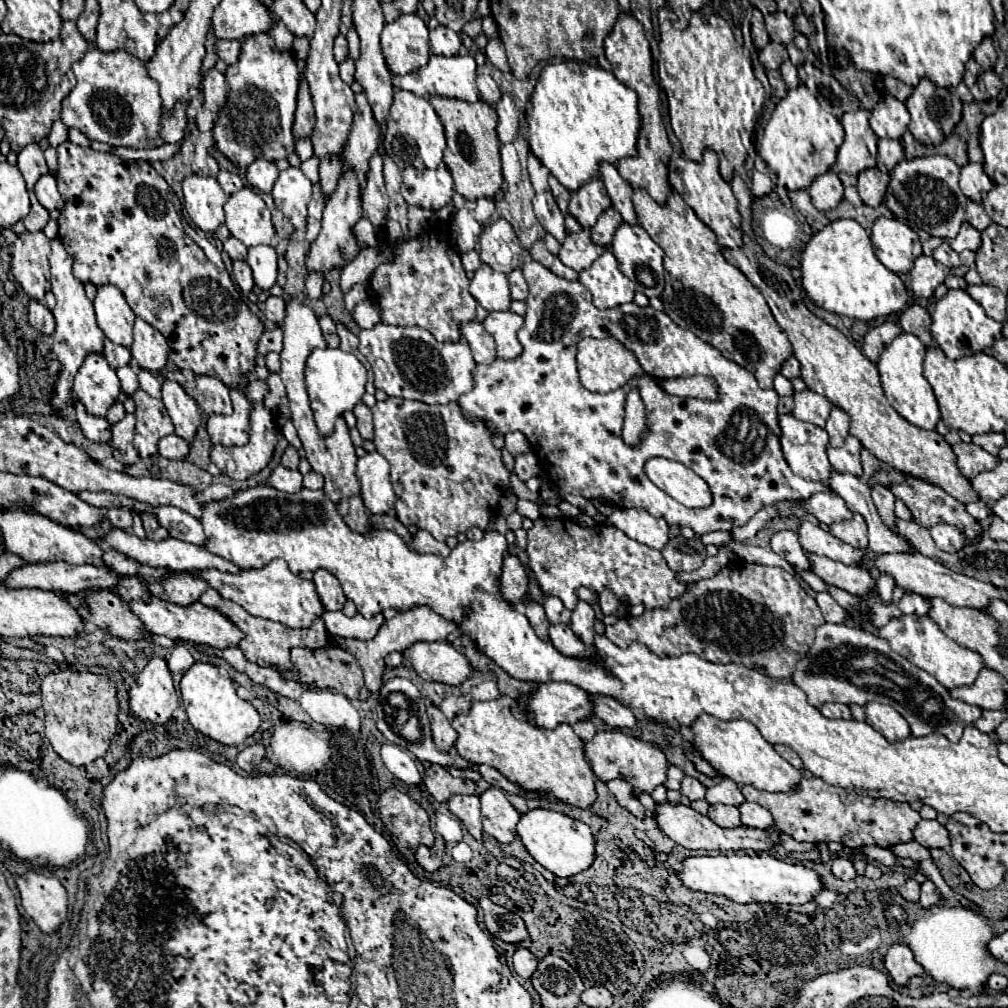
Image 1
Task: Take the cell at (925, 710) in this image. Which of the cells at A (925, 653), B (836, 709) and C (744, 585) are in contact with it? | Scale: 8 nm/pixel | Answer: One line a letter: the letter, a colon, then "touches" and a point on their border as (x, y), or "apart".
A: touches (911, 662)
B: touches (834, 702)
C: touches (808, 651)

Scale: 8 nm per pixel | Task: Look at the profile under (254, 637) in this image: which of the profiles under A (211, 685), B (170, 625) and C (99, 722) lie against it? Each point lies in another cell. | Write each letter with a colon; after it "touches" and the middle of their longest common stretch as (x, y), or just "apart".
A: apart
B: touches (226, 618)
C: apart

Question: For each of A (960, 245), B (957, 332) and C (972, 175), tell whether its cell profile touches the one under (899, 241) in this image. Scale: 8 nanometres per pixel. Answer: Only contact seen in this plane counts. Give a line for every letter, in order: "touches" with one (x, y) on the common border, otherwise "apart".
A: apart
B: apart
C: apart

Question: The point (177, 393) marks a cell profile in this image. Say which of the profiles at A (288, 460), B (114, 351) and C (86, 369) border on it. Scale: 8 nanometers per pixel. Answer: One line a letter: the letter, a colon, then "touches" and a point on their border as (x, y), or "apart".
A: apart
B: apart
C: apart

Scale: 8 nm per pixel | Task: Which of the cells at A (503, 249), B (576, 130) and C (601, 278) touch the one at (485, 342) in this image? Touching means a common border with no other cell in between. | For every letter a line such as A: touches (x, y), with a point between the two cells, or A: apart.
A: apart
B: apart
C: apart

